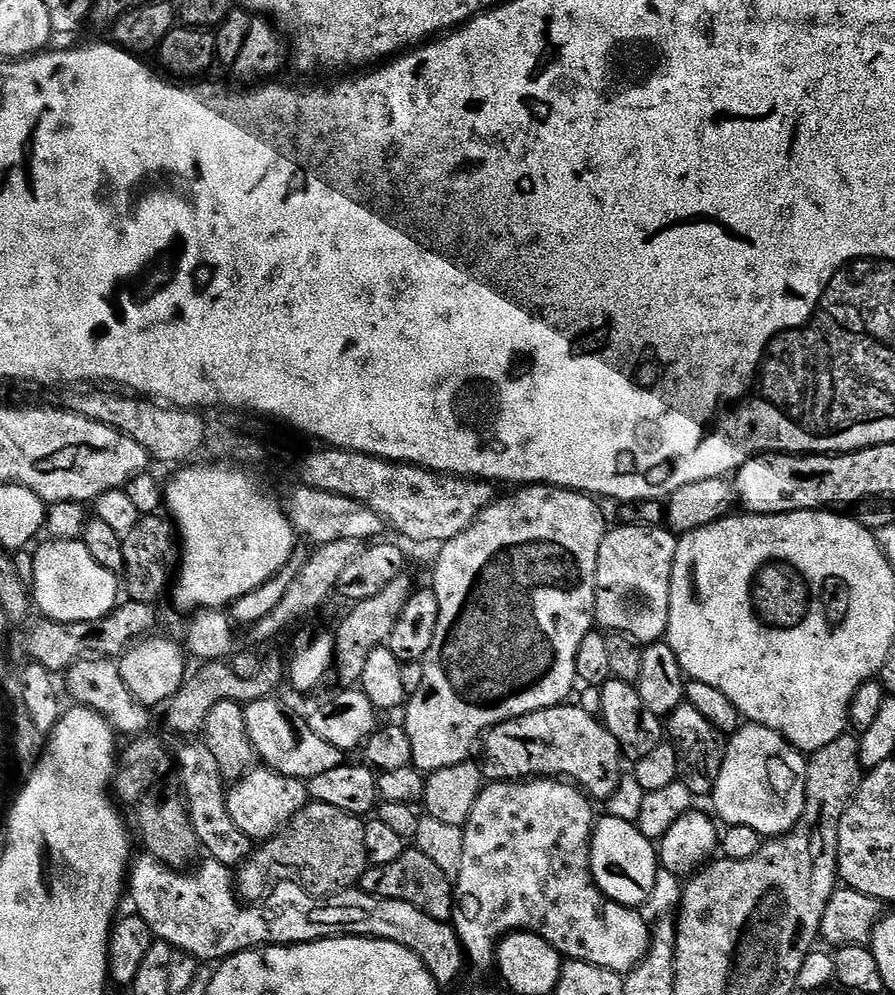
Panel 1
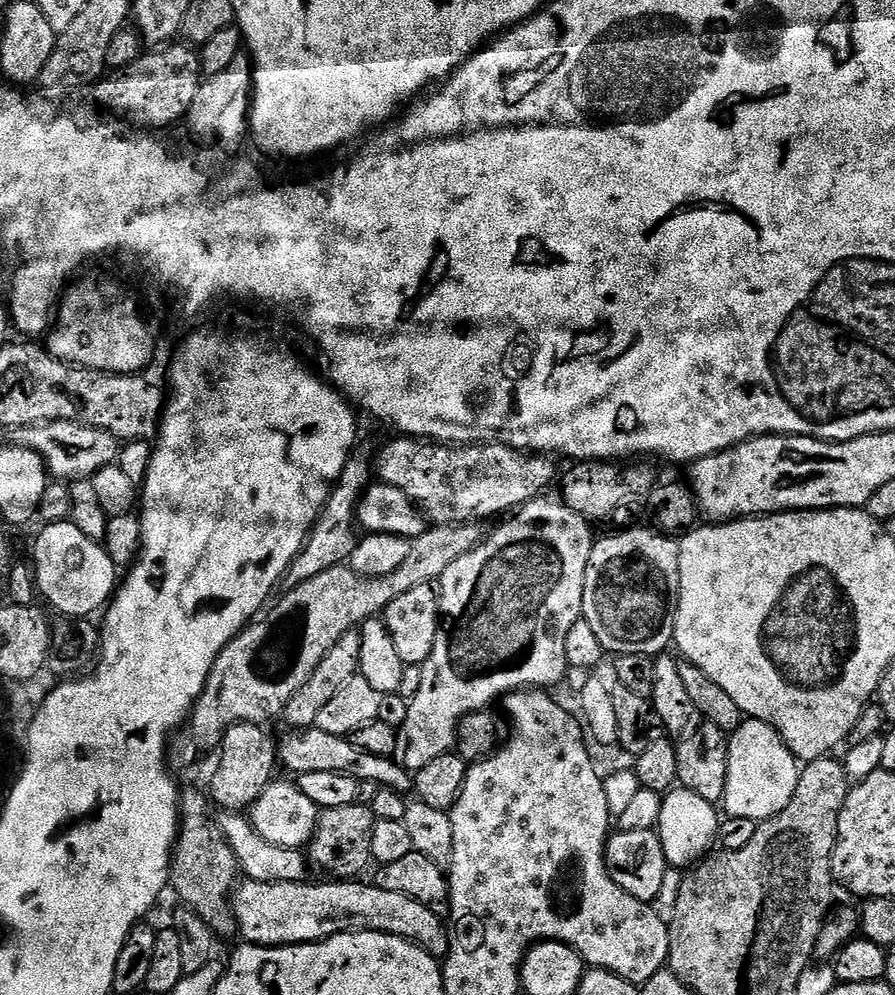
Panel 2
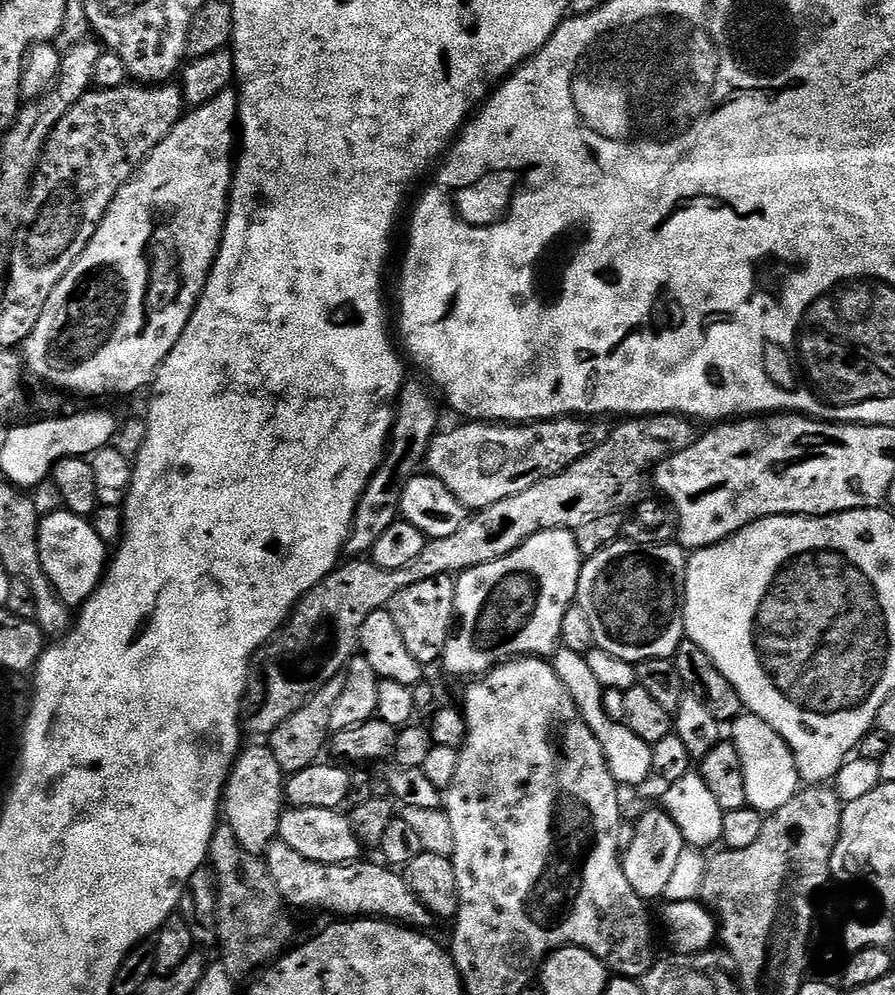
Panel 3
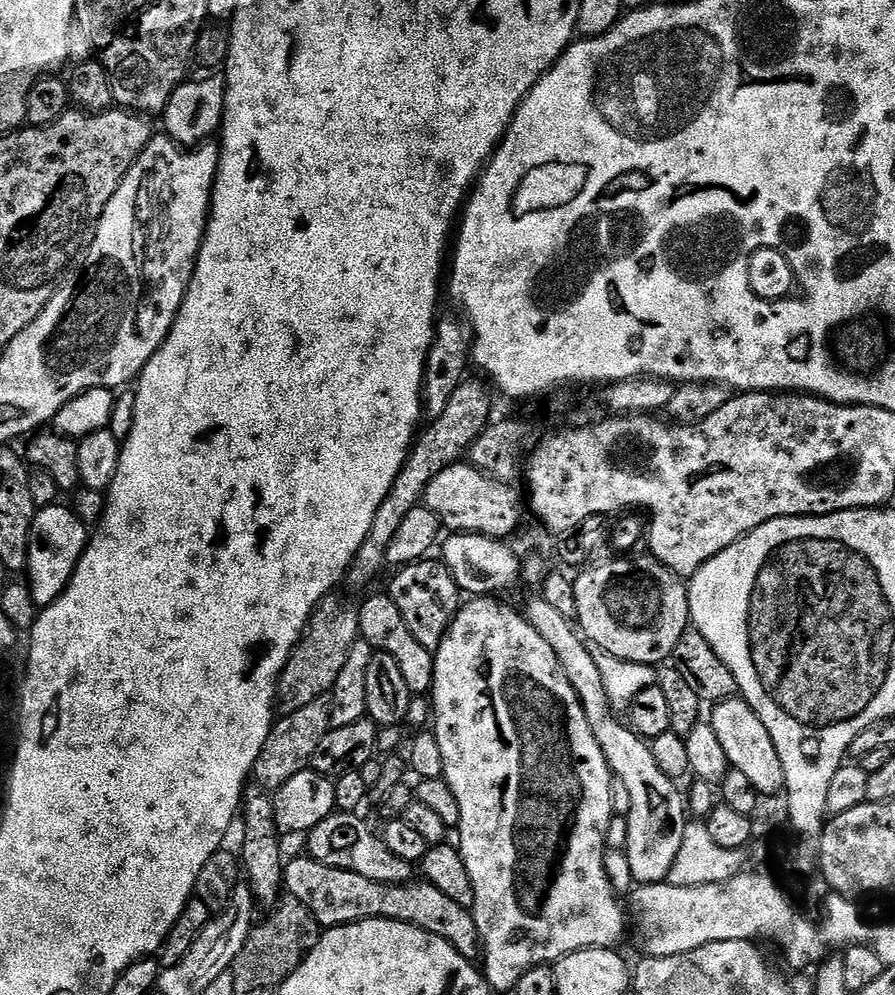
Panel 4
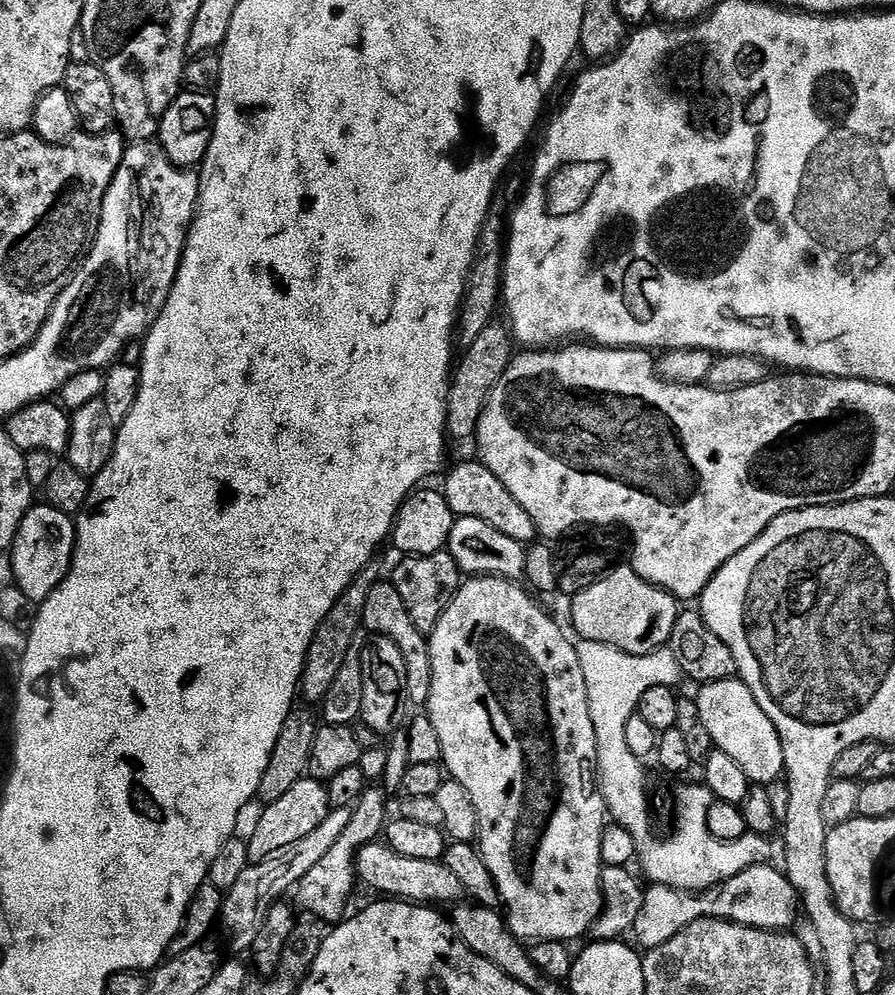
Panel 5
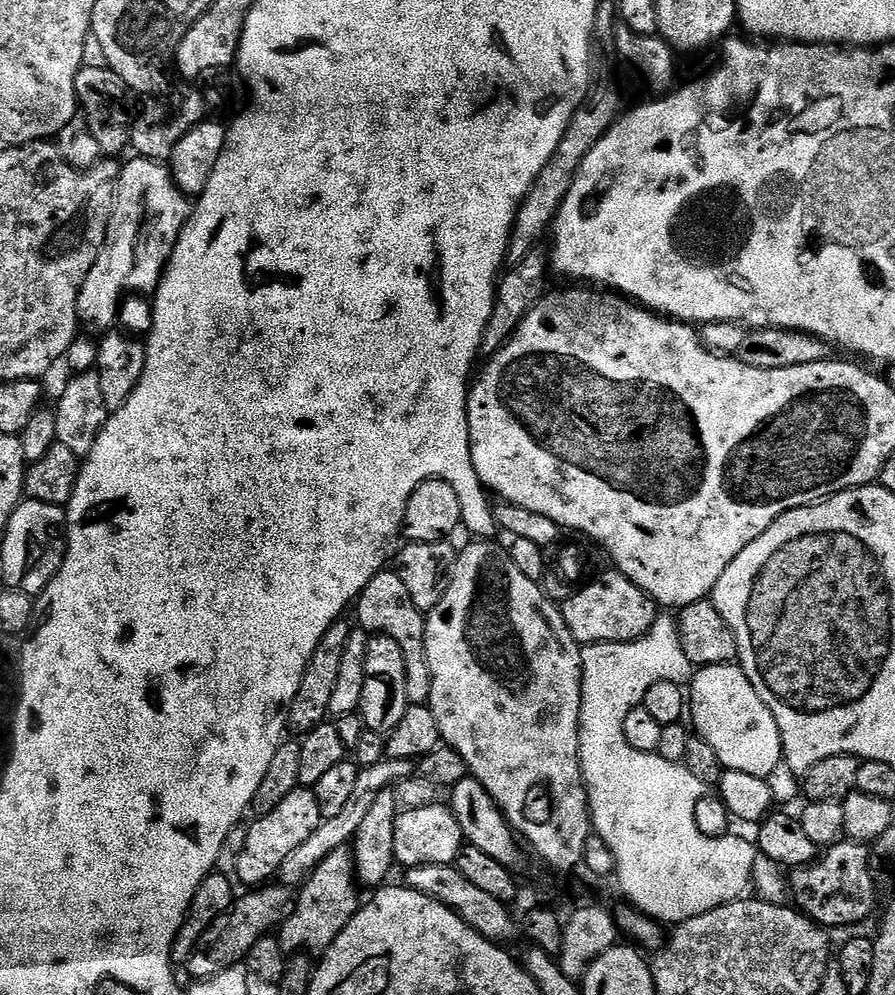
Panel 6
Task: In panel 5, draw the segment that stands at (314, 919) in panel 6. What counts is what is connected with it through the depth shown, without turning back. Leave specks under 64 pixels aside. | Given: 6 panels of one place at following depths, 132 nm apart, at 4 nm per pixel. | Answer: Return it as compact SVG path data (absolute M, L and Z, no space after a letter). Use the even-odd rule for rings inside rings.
M369 786L358 798L356 807L350 814L350 822L346 830L338 837L338 842L313 867L310 872L299 882L295 889L295 903L300 903L299 911L315 918L325 925L335 926L349 915L348 899L352 896L352 887L357 887L358 877L356 874L356 854L367 844L375 844L381 839L386 828L388 813L389 793L380 786Z

